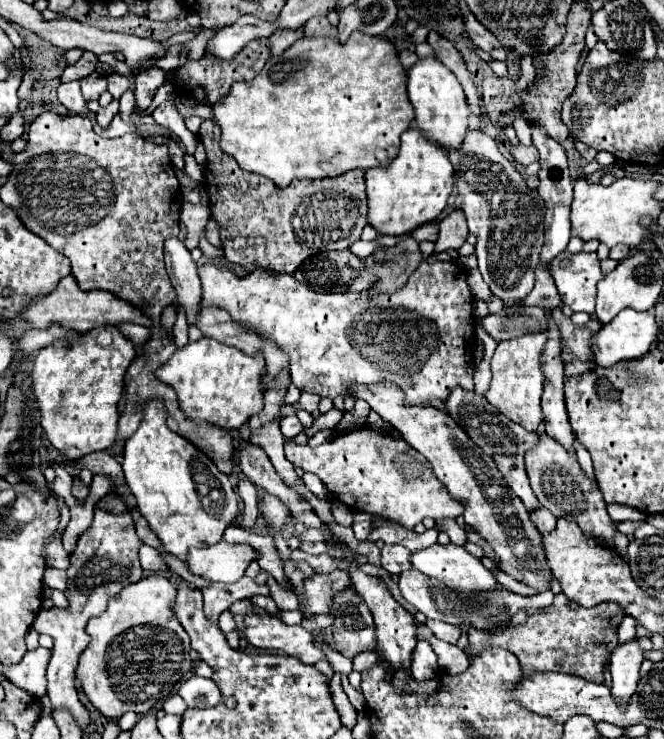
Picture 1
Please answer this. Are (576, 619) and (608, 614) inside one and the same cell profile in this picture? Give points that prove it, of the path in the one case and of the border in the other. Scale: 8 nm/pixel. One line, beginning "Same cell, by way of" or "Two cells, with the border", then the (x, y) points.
Same cell, by way of (583, 614)

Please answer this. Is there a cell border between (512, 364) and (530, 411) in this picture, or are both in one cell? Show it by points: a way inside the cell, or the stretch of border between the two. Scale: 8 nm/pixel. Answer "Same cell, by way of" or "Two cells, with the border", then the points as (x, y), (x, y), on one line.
Same cell, by way of (513, 381), (533, 390)

